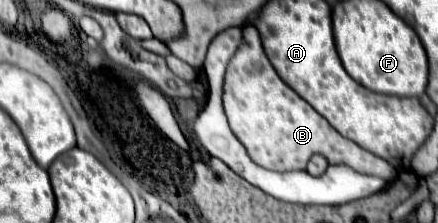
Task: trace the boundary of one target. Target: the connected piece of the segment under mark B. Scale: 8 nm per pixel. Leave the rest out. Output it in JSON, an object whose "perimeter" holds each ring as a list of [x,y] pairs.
{"perimeter":[[[254,26],[242,28],[242,42],[228,62],[228,88],[224,96],[224,110],[236,138],[246,146],[250,158],[268,170],[304,170],[314,154],[322,154],[328,164],[346,164],[360,174],[370,174],[390,182],[396,178],[394,166],[386,160],[366,152],[352,140],[340,136],[324,116],[320,116],[306,100],[302,100],[288,84],[280,80],[270,60],[262,50],[258,30]]]}

